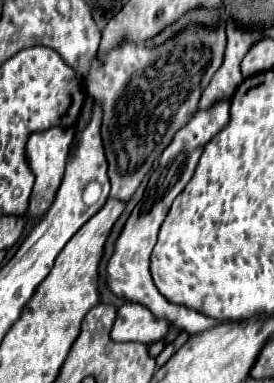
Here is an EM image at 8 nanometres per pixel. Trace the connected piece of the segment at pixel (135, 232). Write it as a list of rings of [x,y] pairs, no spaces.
[[[217,101],[213,107],[195,113],[195,117],[183,129],[179,129],[179,133],[175,133],[171,145],[163,151],[157,169],[149,177],[147,191],[145,191],[141,203],[129,215],[129,219],[125,223],[125,231],[119,235],[119,239],[115,243],[115,253],[107,265],[107,273],[109,273],[107,285],[115,295],[149,307],[155,313],[155,317],[169,317],[173,327],[179,327],[191,335],[195,331],[203,331],[203,329],[217,325],[217,321],[211,321],[207,315],[203,315],[199,311],[167,303],[161,297],[161,293],[157,293],[157,289],[153,287],[153,279],[149,273],[149,255],[157,243],[157,233],[159,233],[161,223],[165,221],[169,209],[171,209],[173,199],[179,195],[179,191],[193,177],[193,171],[195,171],[197,161],[203,153],[203,147],[227,125],[227,121],[229,121],[229,103]]]

